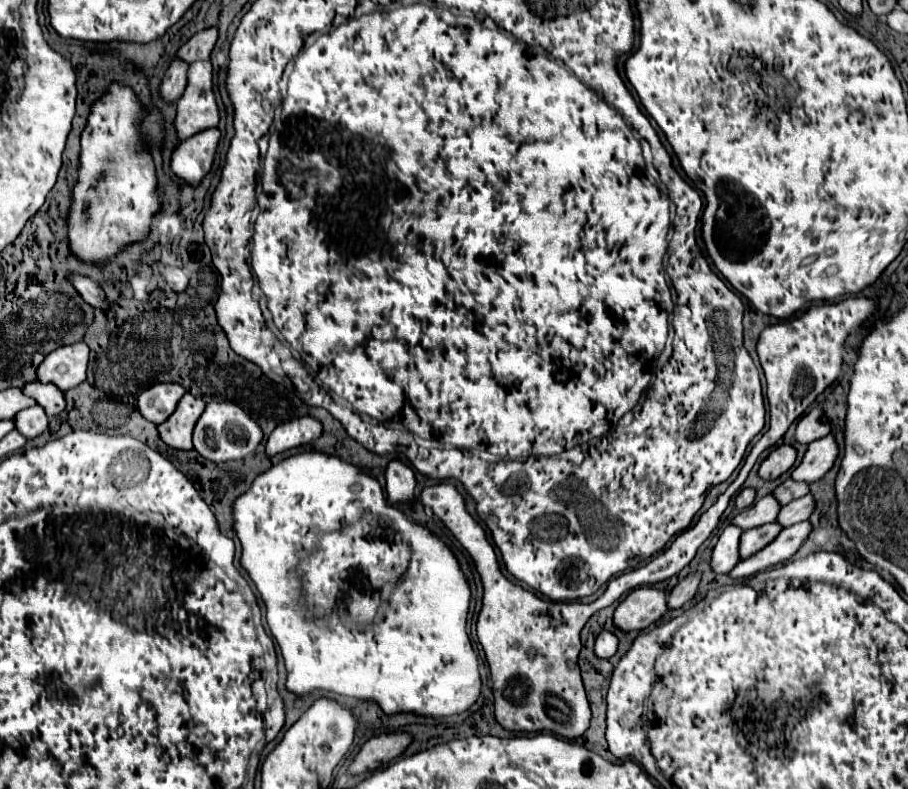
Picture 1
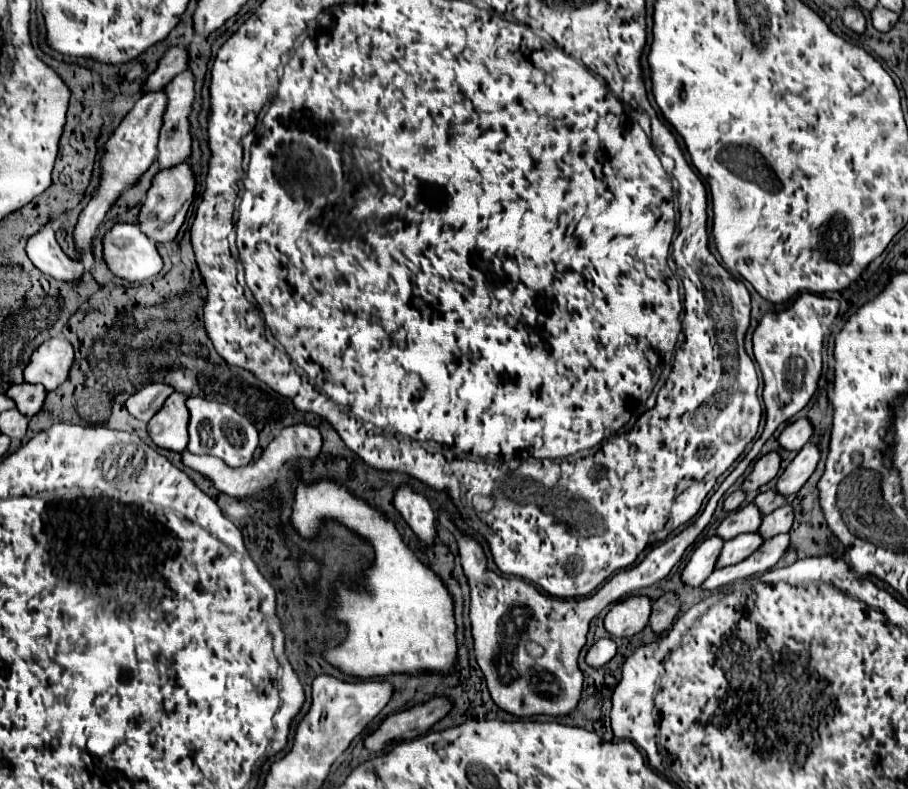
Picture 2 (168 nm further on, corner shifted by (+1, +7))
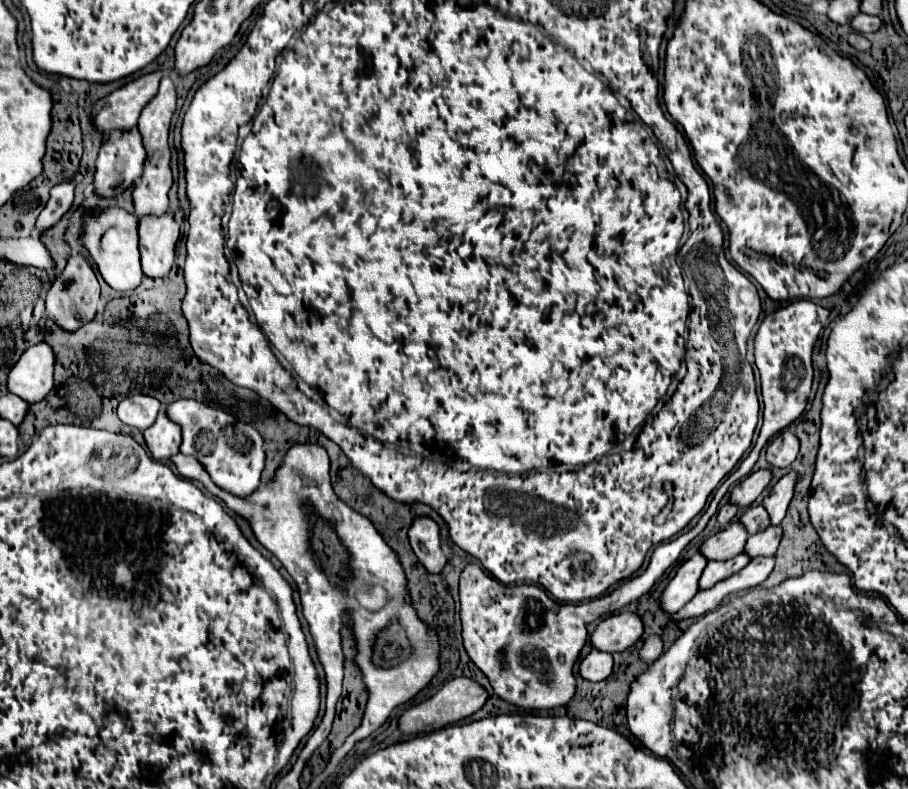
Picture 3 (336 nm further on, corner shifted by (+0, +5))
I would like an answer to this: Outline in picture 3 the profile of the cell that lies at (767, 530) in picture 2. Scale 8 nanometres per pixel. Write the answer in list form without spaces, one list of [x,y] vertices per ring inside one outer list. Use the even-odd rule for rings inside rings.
[[[768,526],[764,532],[758,532],[746,540],[744,554],[750,558],[756,556],[774,556],[778,544],[782,538],[782,528],[780,526]]]

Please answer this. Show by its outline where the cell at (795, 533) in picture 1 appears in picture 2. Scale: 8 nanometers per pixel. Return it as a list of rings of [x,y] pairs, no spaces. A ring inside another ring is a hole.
[[[779,534],[773,536],[771,540],[765,540],[761,544],[759,550],[755,550],[749,558],[745,558],[745,562],[733,564],[733,566],[725,566],[721,570],[715,570],[701,588],[705,590],[715,590],[723,584],[747,578],[747,576],[755,576],[755,574],[763,574],[767,570],[771,570],[779,558],[785,554],[785,550],[789,548],[789,534]]]

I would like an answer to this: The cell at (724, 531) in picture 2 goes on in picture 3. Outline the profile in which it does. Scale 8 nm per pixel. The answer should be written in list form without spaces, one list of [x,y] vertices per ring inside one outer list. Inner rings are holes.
[[[732,522],[730,526],[722,528],[718,534],[710,536],[702,546],[700,552],[704,554],[706,560],[730,560],[734,556],[738,556],[744,550],[744,544],[748,540],[746,530],[742,528],[740,522]]]

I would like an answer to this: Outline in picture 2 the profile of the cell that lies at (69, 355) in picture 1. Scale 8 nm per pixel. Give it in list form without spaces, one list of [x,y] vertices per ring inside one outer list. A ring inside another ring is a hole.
[[[67,338],[45,340],[29,360],[25,368],[25,382],[43,384],[49,392],[69,378],[69,370],[75,362],[73,344]]]

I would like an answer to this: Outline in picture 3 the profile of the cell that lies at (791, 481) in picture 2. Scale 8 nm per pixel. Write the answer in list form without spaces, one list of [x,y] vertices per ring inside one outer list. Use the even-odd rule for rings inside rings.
[[[790,472],[790,474],[782,476],[782,478],[774,484],[770,496],[766,496],[766,498],[762,500],[762,506],[766,508],[772,526],[778,526],[778,524],[782,522],[782,518],[784,518],[784,514],[786,514],[786,508],[788,508],[788,504],[790,504],[790,500],[792,500],[792,494],[794,494],[794,484],[796,484],[796,474]]]

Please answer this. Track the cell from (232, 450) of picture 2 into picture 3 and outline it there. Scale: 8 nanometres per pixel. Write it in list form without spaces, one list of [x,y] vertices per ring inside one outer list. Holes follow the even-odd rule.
[[[176,400],[168,404],[166,416],[182,428],[180,452],[200,460],[214,484],[228,490],[230,494],[238,494],[238,498],[246,498],[260,488],[266,454],[262,436],[256,428],[238,422],[234,416],[220,408],[212,408],[196,400]]]

